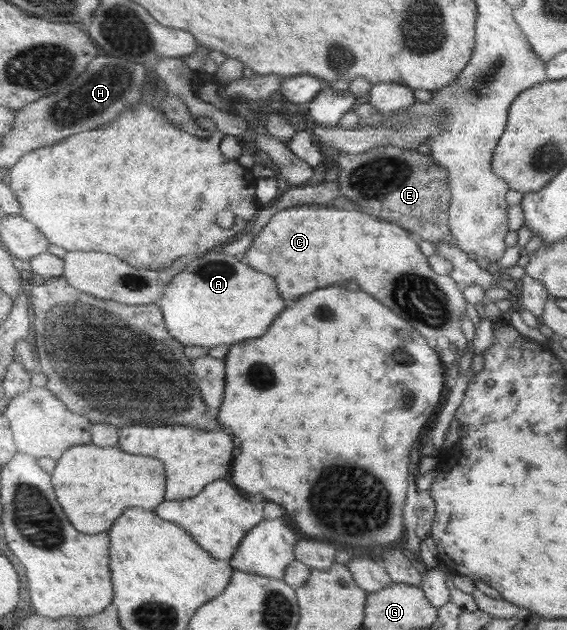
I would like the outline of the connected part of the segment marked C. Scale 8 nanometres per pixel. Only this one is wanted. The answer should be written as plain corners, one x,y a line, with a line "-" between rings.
300,205
278,211
270,225
254,239
254,245
245,253
245,260
250,261
256,271
264,271
280,283
280,295
284,299
300,299
306,293
312,293
330,285
344,285
346,281
356,281
364,291
376,295
382,303
388,303
392,311
404,315
416,327
419,333
432,344
443,337
463,353
467,344
460,327
461,315
464,313
464,298
458,284
450,275
440,275
422,253
418,246
418,238
406,228
394,222
382,220
380,217
361,212
358,209
346,211
336,207
320,207
320,205

